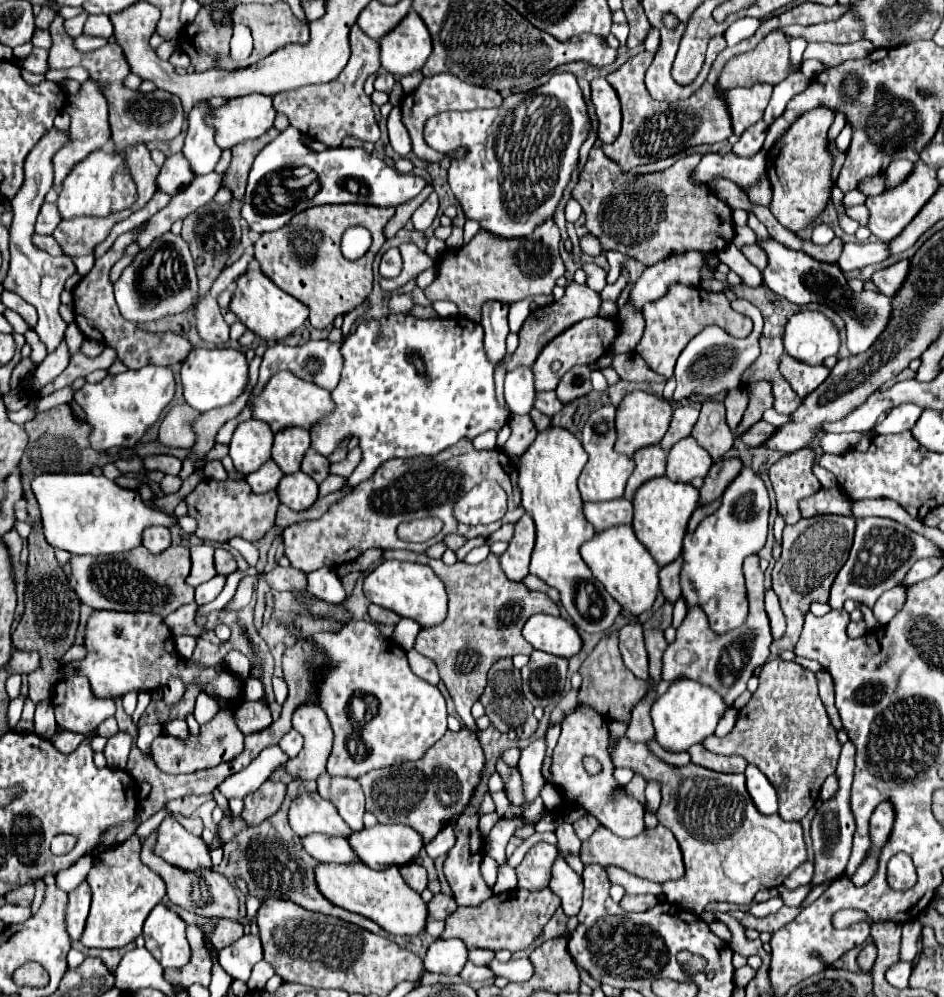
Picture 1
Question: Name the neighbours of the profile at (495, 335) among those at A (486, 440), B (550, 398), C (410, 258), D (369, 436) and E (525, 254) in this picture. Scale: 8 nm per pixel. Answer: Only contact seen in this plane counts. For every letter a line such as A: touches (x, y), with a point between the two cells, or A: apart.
A: apart
B: apart
C: apart
D: touches (484, 348)
E: touches (490, 301)

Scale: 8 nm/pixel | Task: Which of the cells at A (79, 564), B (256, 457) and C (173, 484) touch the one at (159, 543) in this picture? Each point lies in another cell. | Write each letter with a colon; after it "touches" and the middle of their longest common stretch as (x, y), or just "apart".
A: touches (155, 553)
B: apart
C: apart

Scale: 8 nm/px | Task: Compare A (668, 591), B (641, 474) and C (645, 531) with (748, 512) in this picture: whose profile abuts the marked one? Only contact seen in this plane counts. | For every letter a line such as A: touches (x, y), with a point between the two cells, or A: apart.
A: touches (679, 578)
B: apart
C: touches (682, 544)

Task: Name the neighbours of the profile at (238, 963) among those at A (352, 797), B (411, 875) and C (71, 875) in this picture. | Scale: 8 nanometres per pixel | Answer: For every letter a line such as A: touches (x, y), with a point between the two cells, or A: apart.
A: apart
B: apart
C: apart

